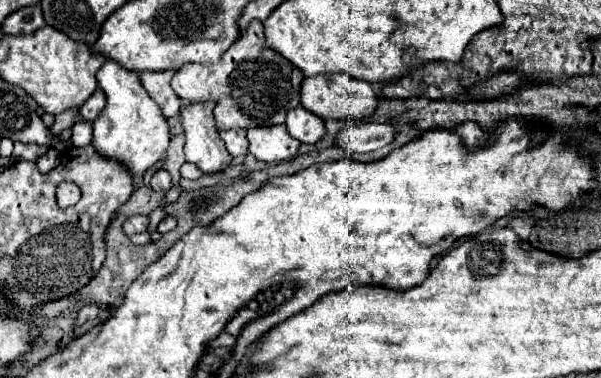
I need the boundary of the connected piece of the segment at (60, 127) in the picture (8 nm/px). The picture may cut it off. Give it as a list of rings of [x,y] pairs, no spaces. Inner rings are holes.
[[[77,108],[61,112],[59,116],[55,116],[55,122],[53,122],[53,126],[49,128],[49,132],[51,132],[53,136],[59,136],[59,134],[61,134],[65,128],[71,128],[71,126],[73,126],[75,116],[77,116]]]

